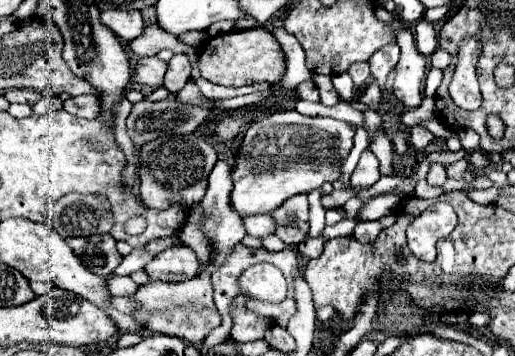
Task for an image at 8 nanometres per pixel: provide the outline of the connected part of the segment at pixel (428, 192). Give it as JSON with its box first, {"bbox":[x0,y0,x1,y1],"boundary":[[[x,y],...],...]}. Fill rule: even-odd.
{"bbox":[414,180,442,200],"boundary":[[[422,180],[422,182],[416,184],[414,196],[416,196],[416,198],[424,198],[424,200],[428,200],[428,198],[434,198],[434,200],[436,200],[436,198],[442,196],[442,188],[434,188],[434,186],[430,186],[426,180]]]}

